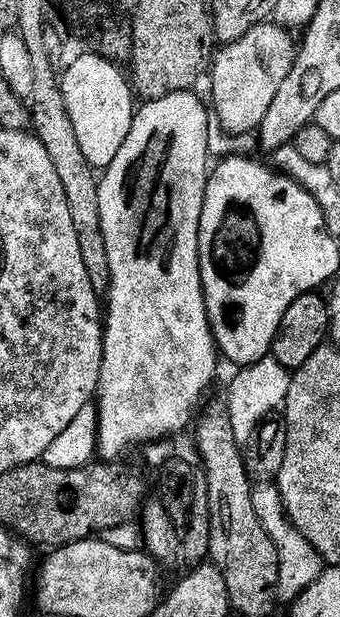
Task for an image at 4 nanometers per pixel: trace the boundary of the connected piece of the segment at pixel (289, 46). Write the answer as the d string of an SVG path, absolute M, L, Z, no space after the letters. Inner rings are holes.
M277 24L257 26L240 40L225 43L214 54L208 71L210 94L214 97L212 114L217 125L229 134L255 133L262 125L276 92L280 92L280 84L284 84L288 72L292 72L295 57L295 35Z

